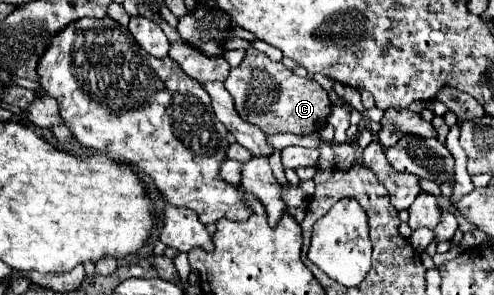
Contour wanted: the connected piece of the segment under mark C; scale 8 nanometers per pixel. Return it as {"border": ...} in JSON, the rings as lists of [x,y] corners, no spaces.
{"border":[[[254,47],[246,49],[244,61],[230,71],[224,85],[234,97],[238,115],[260,127],[266,135],[316,133],[322,129],[322,125],[326,125],[332,111],[332,101],[328,99],[328,93],[314,79],[294,75],[282,63],[272,63],[264,53]]]}

